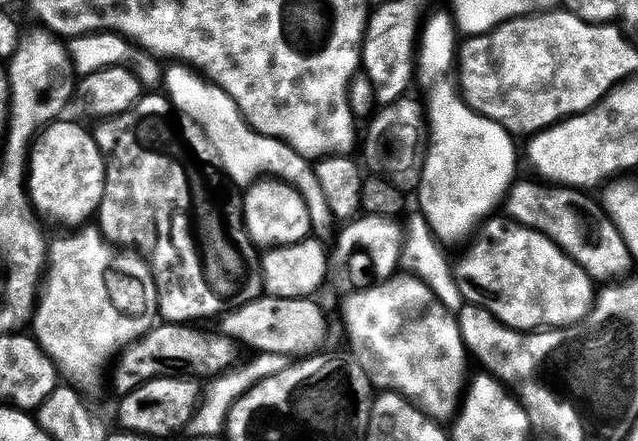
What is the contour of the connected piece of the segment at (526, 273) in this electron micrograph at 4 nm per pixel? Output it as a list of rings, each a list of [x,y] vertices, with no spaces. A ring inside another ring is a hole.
[[[510,219],[495,220],[488,220],[474,234],[476,245],[469,246],[467,254],[459,262],[454,262],[455,279],[466,304],[485,307],[498,321],[520,331],[539,331],[544,327],[565,329],[568,325],[584,321],[595,306],[597,296],[597,285],[592,277],[565,251],[558,249],[535,229],[526,229]]]

